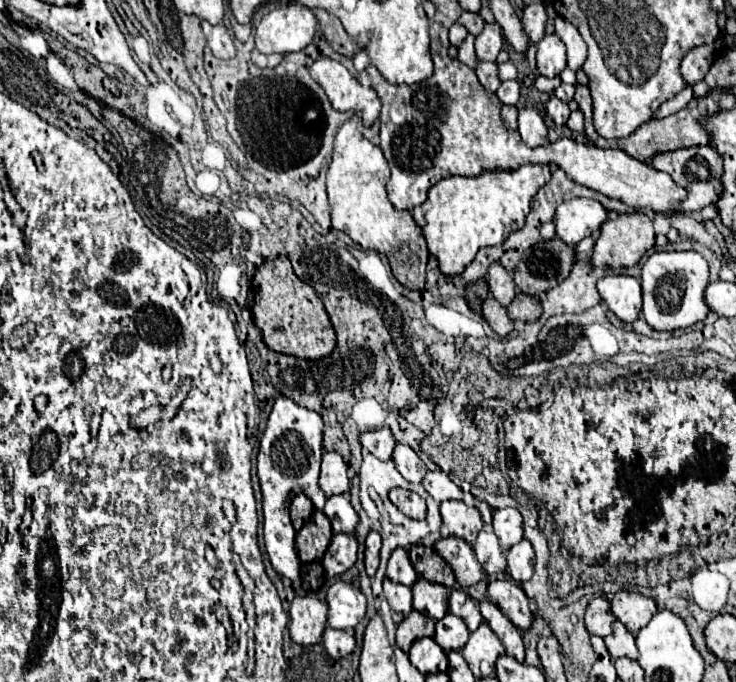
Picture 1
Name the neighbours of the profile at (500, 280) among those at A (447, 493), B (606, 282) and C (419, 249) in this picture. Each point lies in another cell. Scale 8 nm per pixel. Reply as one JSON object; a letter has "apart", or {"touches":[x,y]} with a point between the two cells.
{"A":"apart","B":"apart","C":"apart"}

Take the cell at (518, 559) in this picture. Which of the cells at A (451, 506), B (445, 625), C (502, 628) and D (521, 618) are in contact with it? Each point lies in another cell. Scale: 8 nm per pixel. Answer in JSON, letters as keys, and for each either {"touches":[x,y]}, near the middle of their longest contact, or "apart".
{"A":"apart","B":"apart","C":"apart","D":{"touches":[513,580]}}

